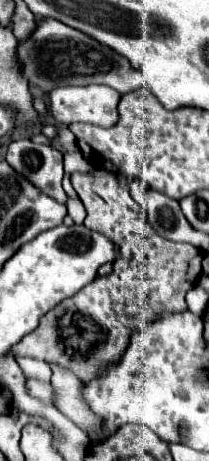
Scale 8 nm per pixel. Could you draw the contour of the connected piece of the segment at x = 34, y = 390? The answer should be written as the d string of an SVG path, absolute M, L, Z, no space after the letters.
M28 380L28 388L30 388L30 394L34 394L36 398L40 398L42 402L54 402L54 390L50 384L40 384L36 380Z

